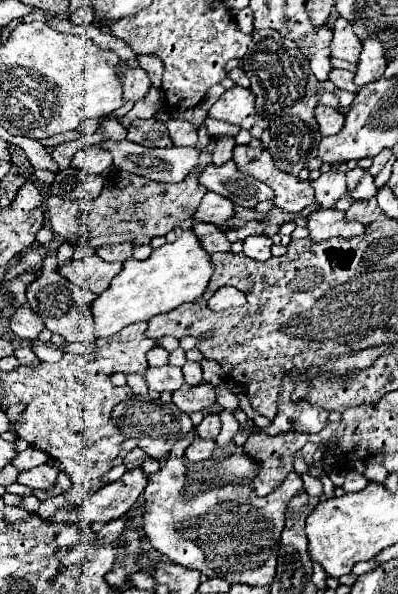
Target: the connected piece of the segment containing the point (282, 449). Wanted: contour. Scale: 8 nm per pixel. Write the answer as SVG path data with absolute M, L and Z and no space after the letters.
M254 431L244 443L246 453L262 463L262 469L254 477L254 491L258 497L266 497L274 489L280 487L282 479L292 469L294 455L304 447L304 443L312 441L312 435L304 433L284 433L276 437L262 435Z

